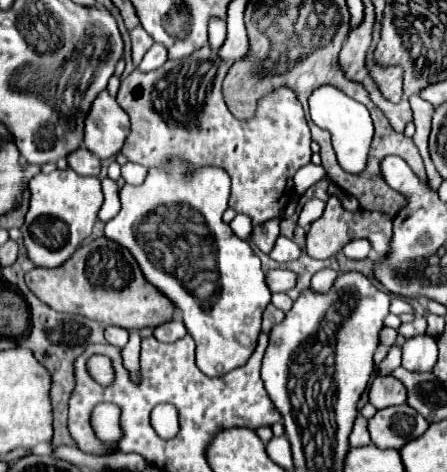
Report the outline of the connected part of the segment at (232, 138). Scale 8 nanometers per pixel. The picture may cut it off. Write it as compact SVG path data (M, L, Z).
M208 45L196 49L190 57L172 61L168 59L160 69L142 73L134 69L128 77L120 79L116 95L118 105L128 113L132 131L122 147L128 161L144 167L160 167L168 157L180 157L194 165L222 167L231 178L230 207L236 213L244 213L252 219L252 225L278 219L282 209L294 197L294 173L298 167L310 163L312 139L304 119L304 111L290 87L278 87L258 101L256 115L250 121L236 119L222 99L222 79L228 65Z

